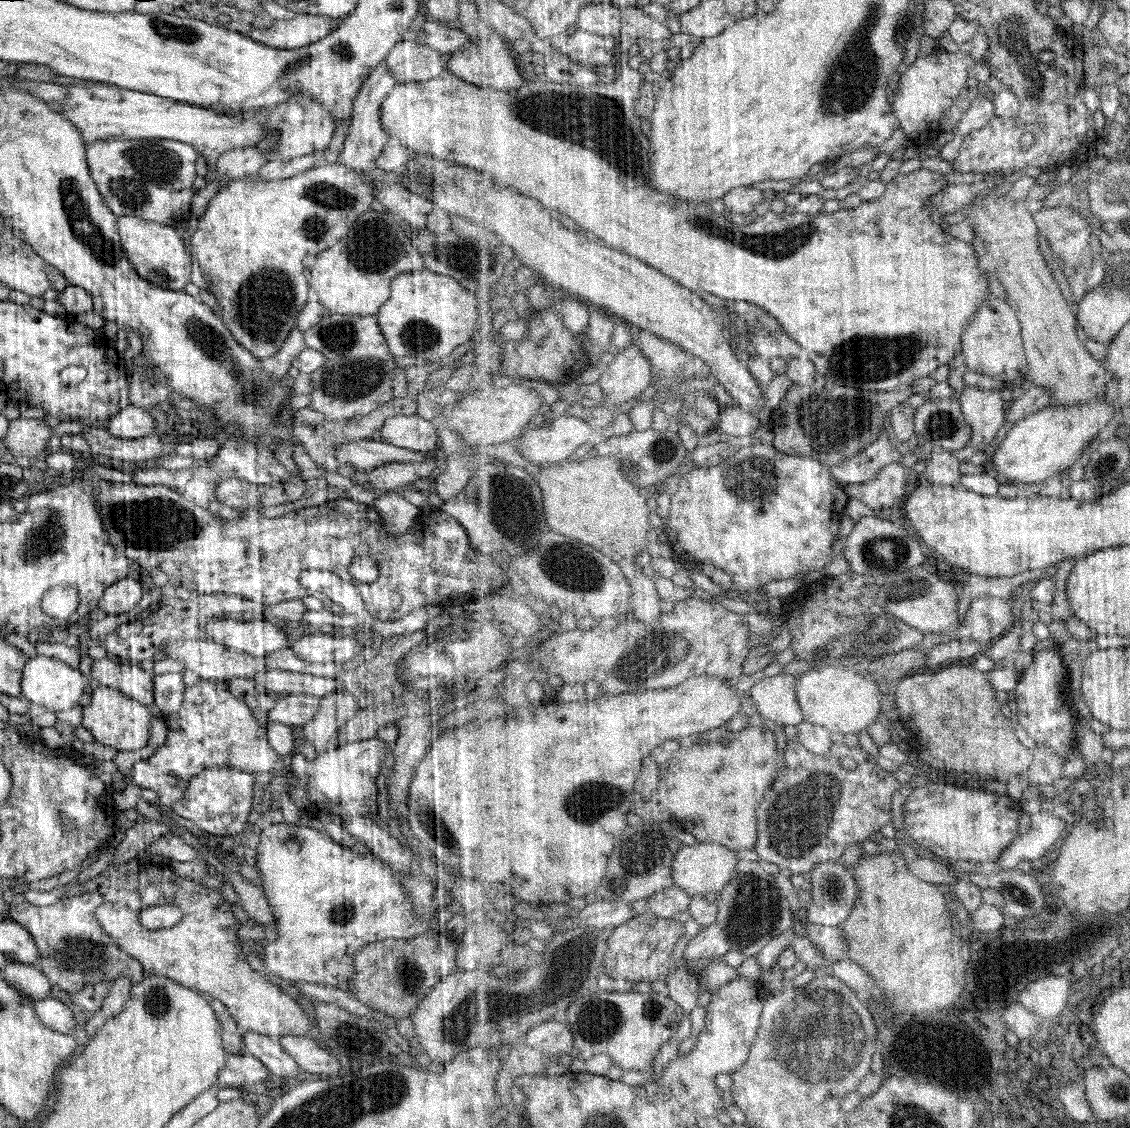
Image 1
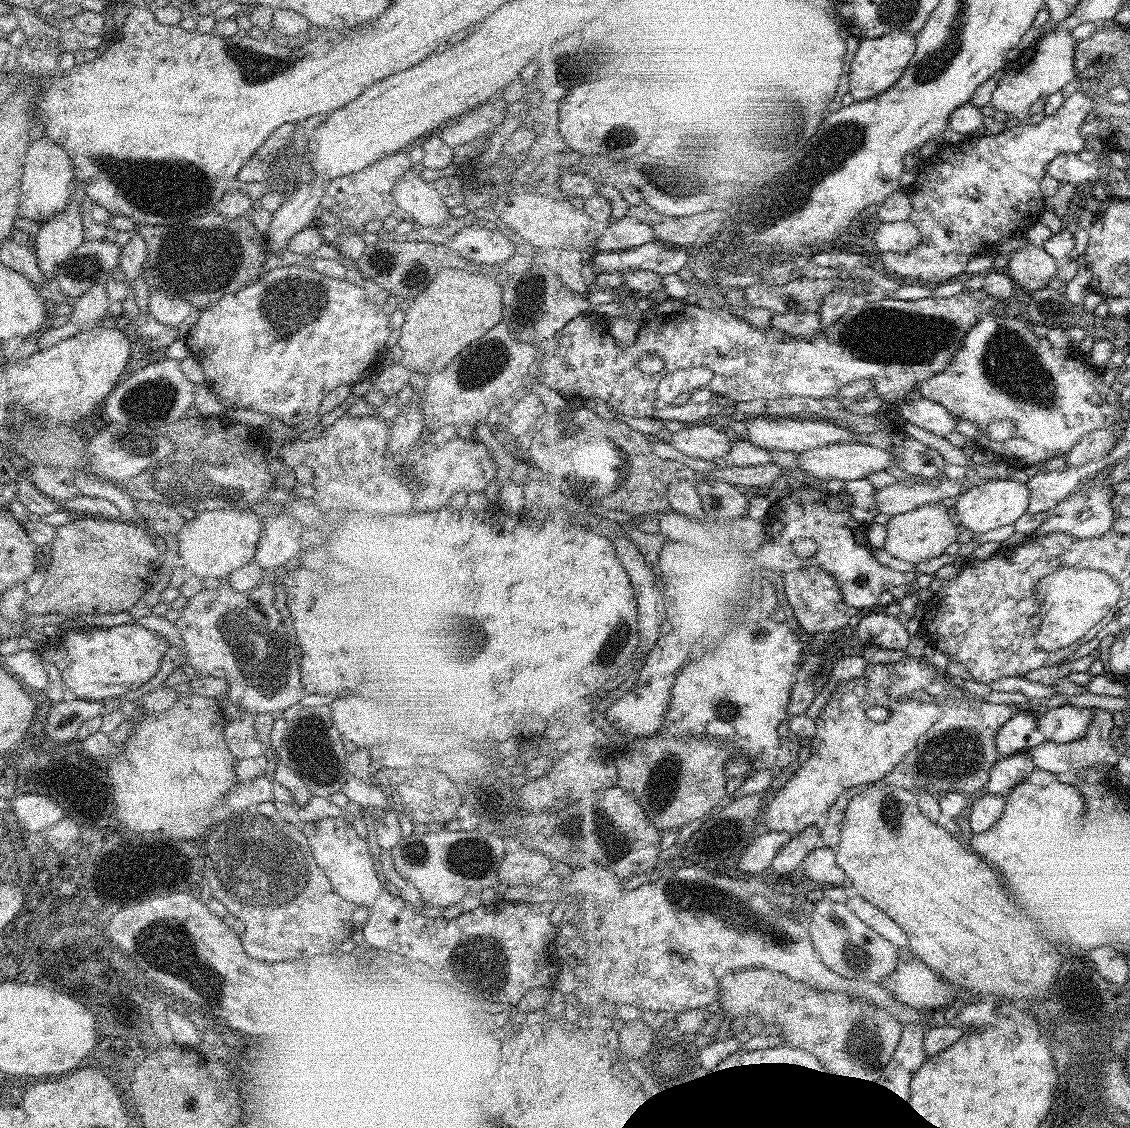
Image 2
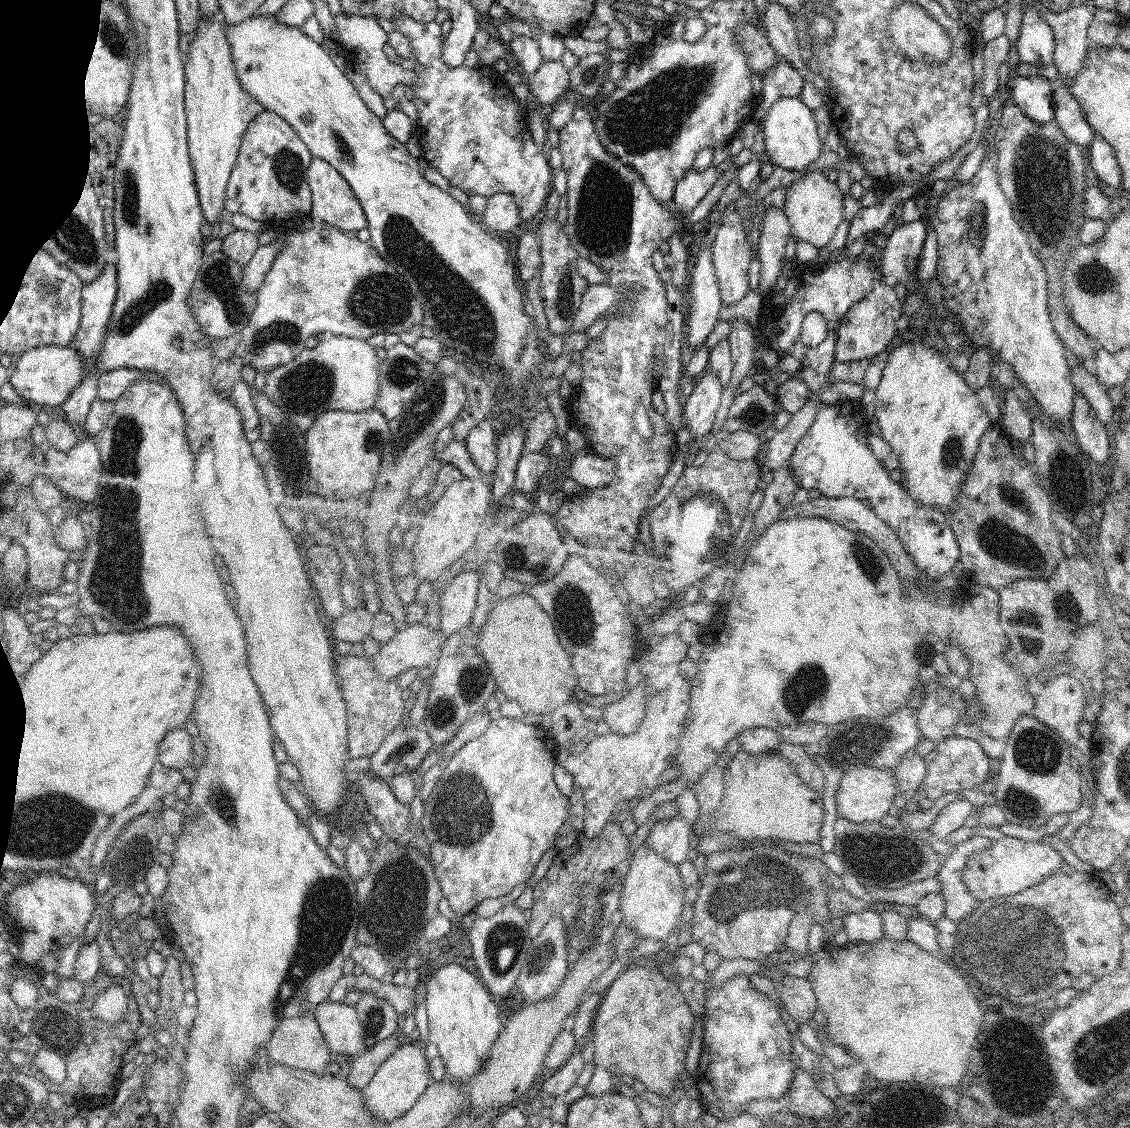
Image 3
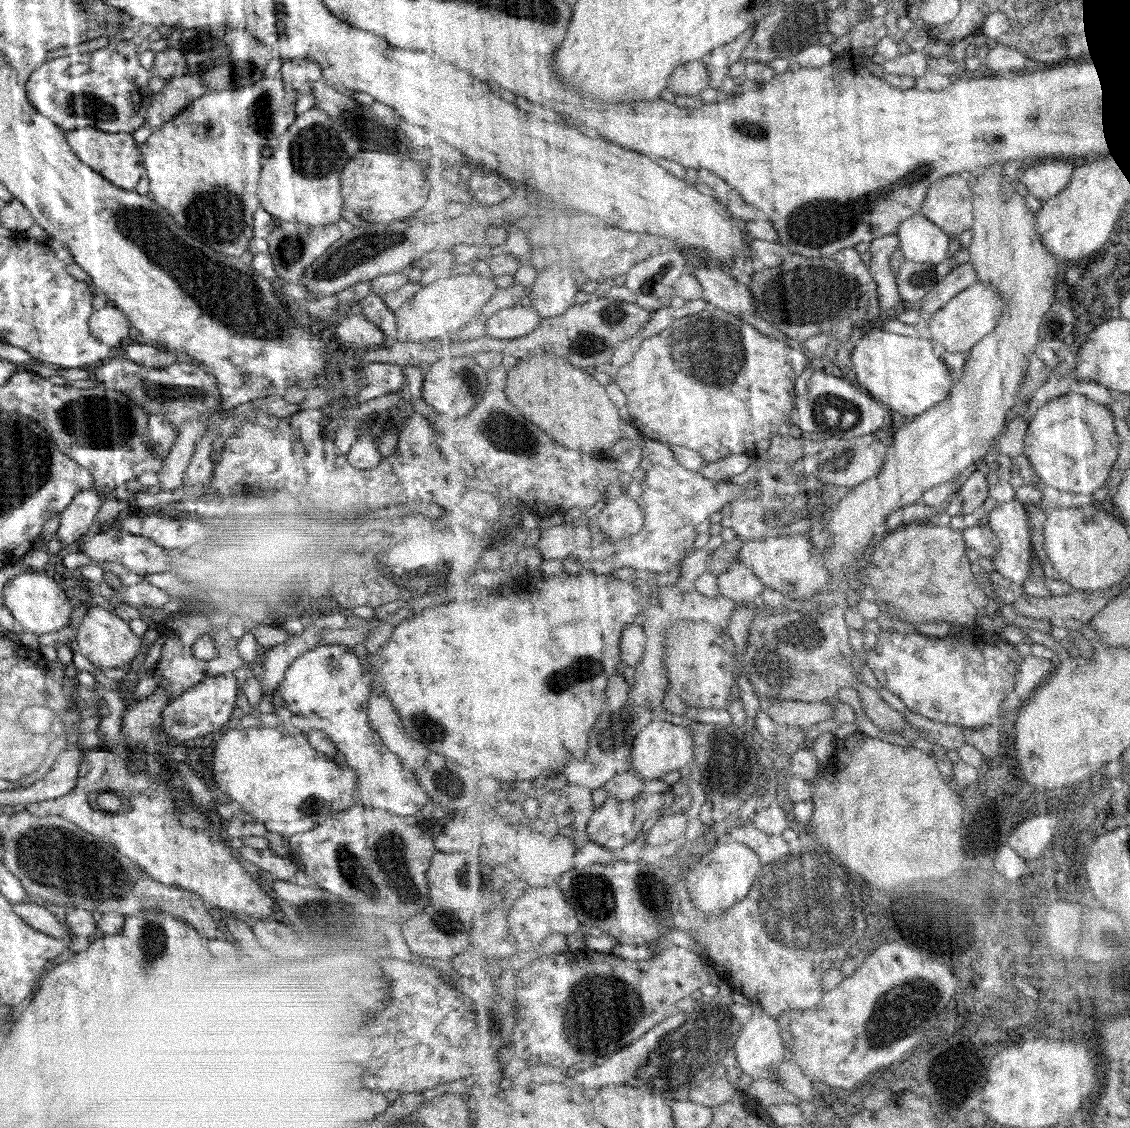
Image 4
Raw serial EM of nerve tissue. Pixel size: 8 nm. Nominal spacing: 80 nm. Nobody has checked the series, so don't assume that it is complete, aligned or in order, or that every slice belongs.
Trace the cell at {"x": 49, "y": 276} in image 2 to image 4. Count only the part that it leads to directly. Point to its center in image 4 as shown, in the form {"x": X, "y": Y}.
{"x": 921, "y": 242}

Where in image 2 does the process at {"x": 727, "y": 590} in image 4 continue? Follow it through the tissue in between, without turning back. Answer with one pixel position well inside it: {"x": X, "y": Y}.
{"x": 279, "y": 541}

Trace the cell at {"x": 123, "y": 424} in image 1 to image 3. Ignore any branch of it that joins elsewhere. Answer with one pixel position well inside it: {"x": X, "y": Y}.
{"x": 502, "y": 214}

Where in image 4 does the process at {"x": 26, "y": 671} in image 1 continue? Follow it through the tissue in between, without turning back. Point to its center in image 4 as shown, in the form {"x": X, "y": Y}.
{"x": 38, "y": 604}

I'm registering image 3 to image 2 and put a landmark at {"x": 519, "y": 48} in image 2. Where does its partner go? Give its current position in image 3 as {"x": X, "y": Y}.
{"x": 256, "y": 523}

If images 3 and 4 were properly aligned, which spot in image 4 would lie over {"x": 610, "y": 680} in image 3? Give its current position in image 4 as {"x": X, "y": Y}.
{"x": 585, "y": 486}

